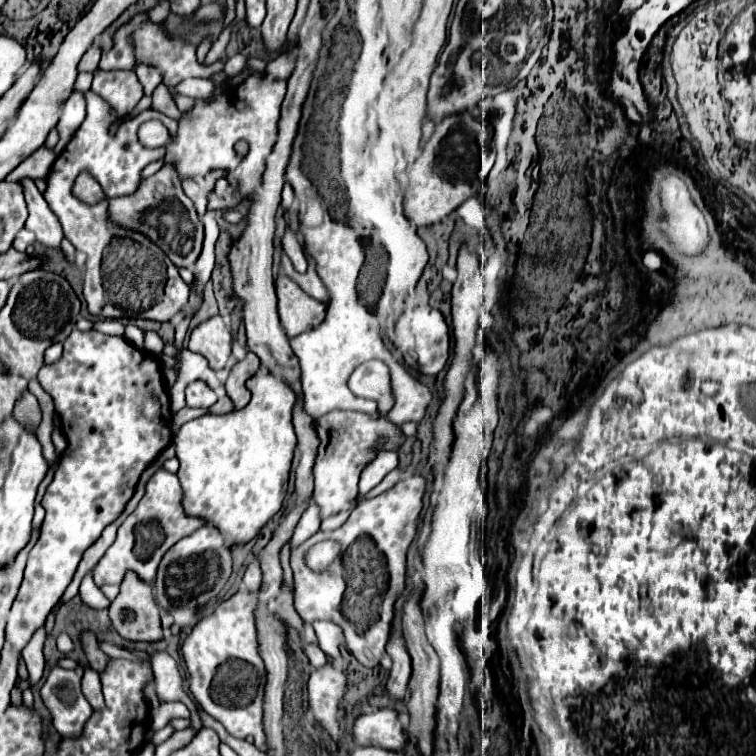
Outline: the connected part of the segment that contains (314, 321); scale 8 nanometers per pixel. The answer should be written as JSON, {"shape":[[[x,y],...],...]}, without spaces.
{"shape":[[[280,275],[276,279],[276,295],[278,295],[278,313],[280,323],[288,339],[318,327],[324,321],[326,305],[306,295],[298,283]]]}

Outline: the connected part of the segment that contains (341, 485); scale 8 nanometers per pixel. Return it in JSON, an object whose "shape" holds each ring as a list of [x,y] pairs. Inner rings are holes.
{"shape":[[[378,405],[378,413],[382,417],[370,417],[368,413],[358,411],[330,411],[318,419],[314,419],[314,427],[320,439],[318,457],[314,465],[314,493],[312,499],[320,509],[320,519],[328,519],[344,509],[350,507],[350,503],[358,497],[358,479],[362,469],[376,459],[382,451],[398,451],[404,443],[404,435],[398,425],[392,421],[386,421],[386,413],[392,409],[392,405]],[[380,439],[386,439],[386,443],[380,445]]]}

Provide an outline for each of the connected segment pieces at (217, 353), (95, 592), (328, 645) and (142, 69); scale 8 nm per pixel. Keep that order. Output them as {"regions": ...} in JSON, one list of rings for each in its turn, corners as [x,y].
{"regions":[[[[214,315],[214,317],[202,321],[190,333],[188,349],[204,355],[208,359],[210,367],[214,371],[220,371],[226,367],[226,361],[230,357],[230,345],[232,345],[230,331],[224,327],[222,317]]],[[[90,573],[82,579],[80,599],[82,599],[84,605],[88,605],[88,607],[92,607],[92,609],[106,609],[106,605],[110,605],[110,599],[94,585]]],[[[314,621],[312,623],[316,635],[318,635],[318,641],[320,641],[320,647],[326,655],[330,655],[332,659],[340,661],[340,645],[342,645],[342,629],[338,625],[332,625],[328,621]]],[[[145,63],[137,65],[135,67],[135,72],[143,86],[144,95],[151,95],[156,85],[160,83],[160,73],[158,73],[154,67],[150,67],[150,65],[146,65]]]]}

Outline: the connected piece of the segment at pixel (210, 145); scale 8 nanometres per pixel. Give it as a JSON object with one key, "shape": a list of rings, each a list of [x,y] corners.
{"shape":[[[248,57],[246,67],[230,77],[222,91],[218,93],[218,85],[214,85],[214,93],[210,99],[196,99],[194,107],[184,111],[178,119],[178,131],[166,143],[164,163],[176,165],[176,173],[180,181],[184,179],[202,179],[206,173],[216,169],[226,169],[230,161],[236,157],[234,145],[238,141],[246,141],[250,151],[240,161],[240,165],[226,175],[230,185],[234,185],[234,193],[226,193],[226,197],[218,197],[214,191],[208,195],[208,211],[228,211],[236,207],[242,199],[250,199],[250,193],[262,185],[262,173],[266,171],[266,157],[274,147],[278,137],[278,119],[280,105],[286,95],[286,81],[272,81],[272,77],[258,69],[256,59]]]}

